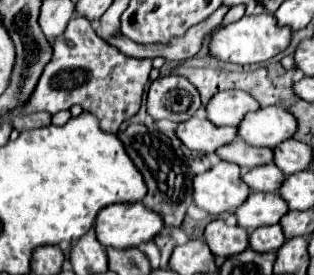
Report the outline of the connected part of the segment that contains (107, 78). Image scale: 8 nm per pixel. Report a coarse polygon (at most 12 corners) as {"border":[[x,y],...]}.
{"border":[[73,18],[29,106],[77,104],[113,134],[151,72]]}

